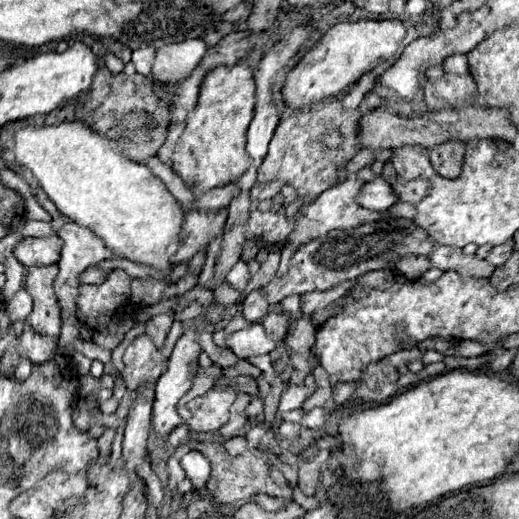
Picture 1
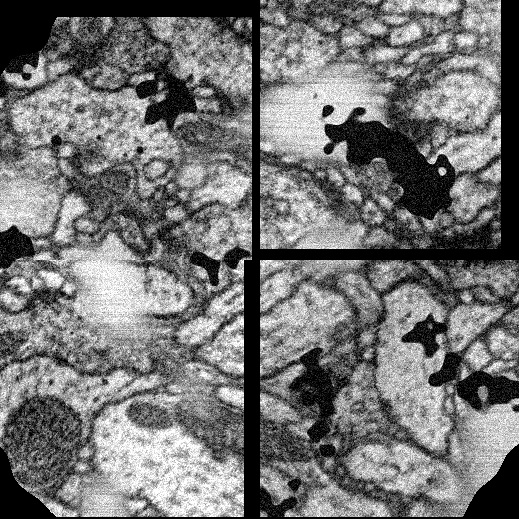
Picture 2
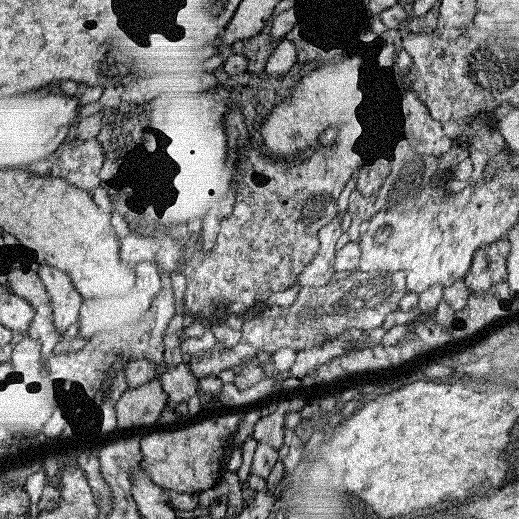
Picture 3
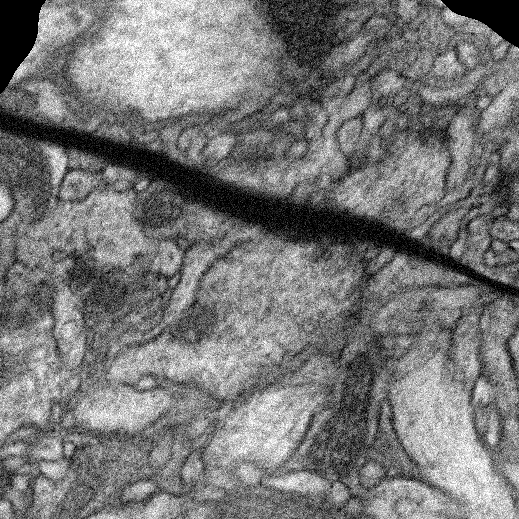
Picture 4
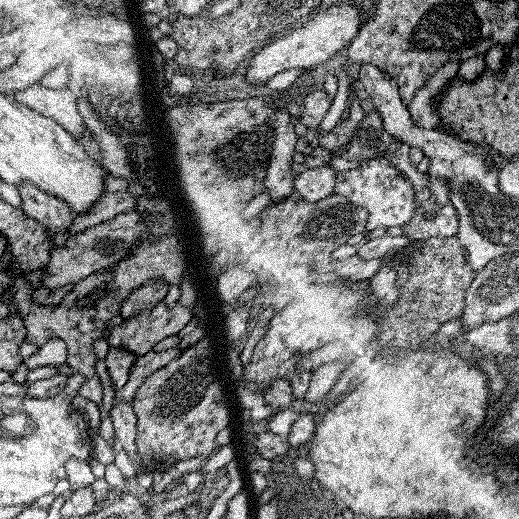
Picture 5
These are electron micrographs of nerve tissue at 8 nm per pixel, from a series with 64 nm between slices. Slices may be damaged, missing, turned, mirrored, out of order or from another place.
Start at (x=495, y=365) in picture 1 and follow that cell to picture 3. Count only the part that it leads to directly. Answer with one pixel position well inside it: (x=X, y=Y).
(x=480, y=368)

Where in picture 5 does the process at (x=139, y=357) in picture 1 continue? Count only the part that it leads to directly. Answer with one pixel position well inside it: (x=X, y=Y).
(x=141, y=334)

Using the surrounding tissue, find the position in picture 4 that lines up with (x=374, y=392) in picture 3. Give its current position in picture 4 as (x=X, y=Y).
(x=192, y=125)

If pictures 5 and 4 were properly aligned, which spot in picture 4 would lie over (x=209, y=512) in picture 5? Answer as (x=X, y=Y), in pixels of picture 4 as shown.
(x=412, y=62)

